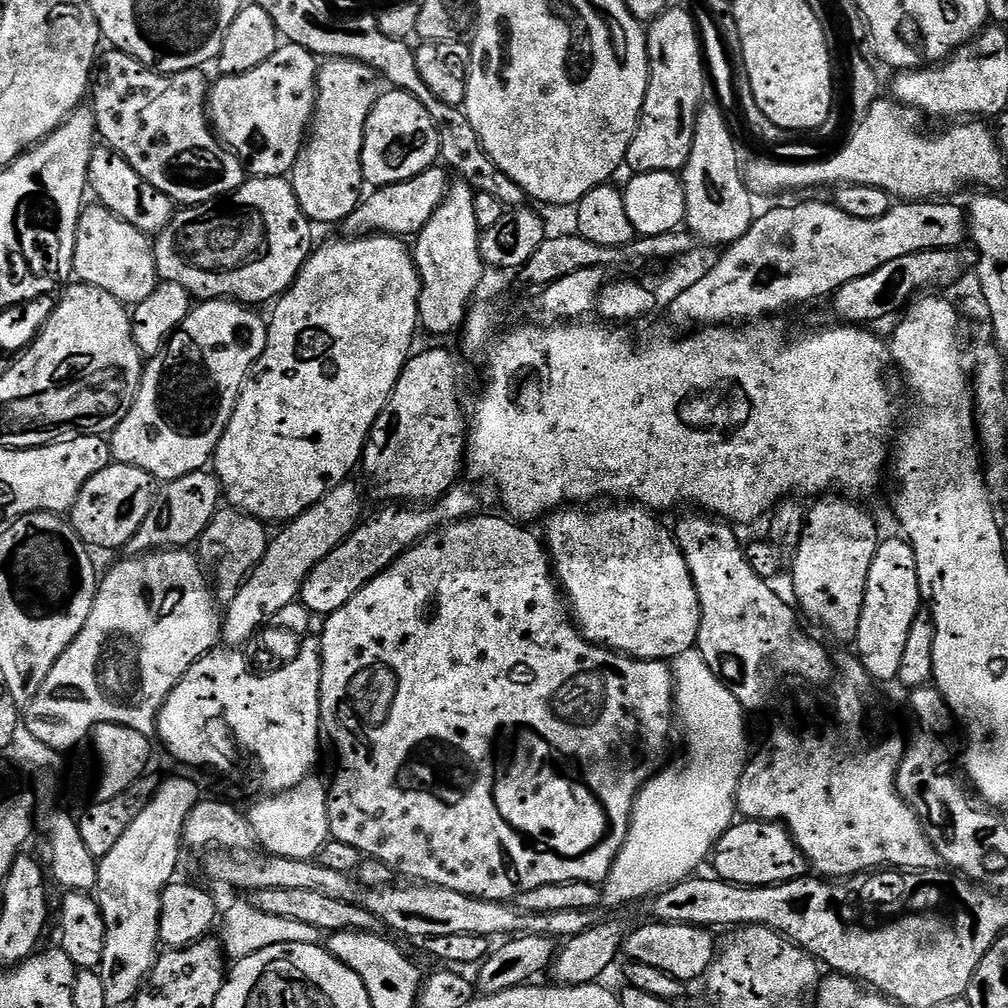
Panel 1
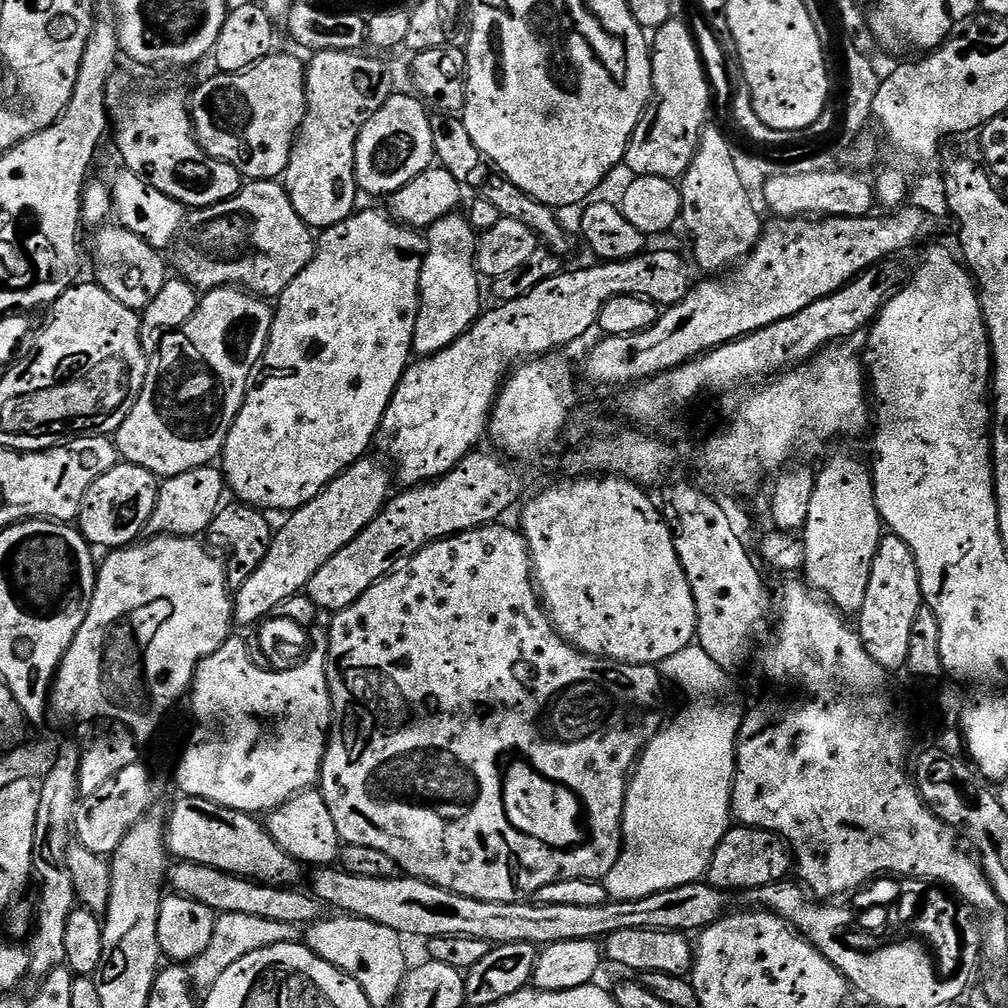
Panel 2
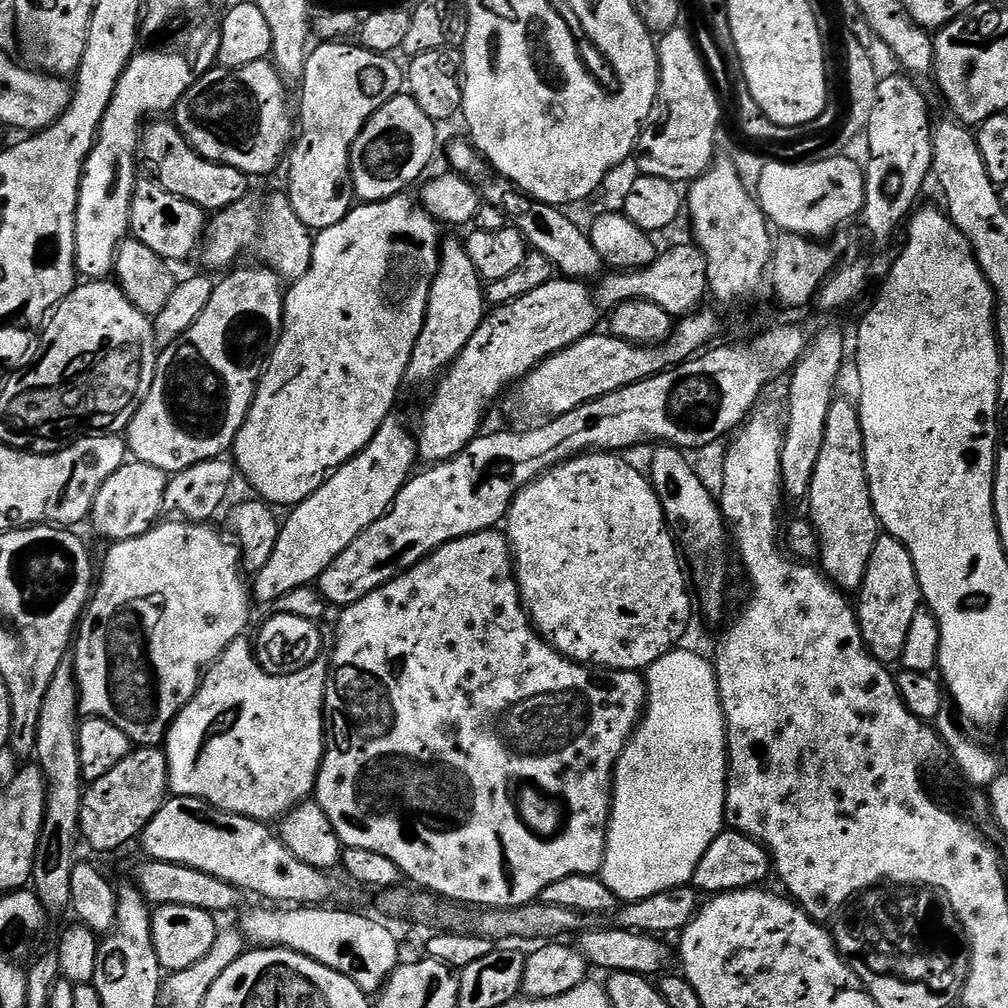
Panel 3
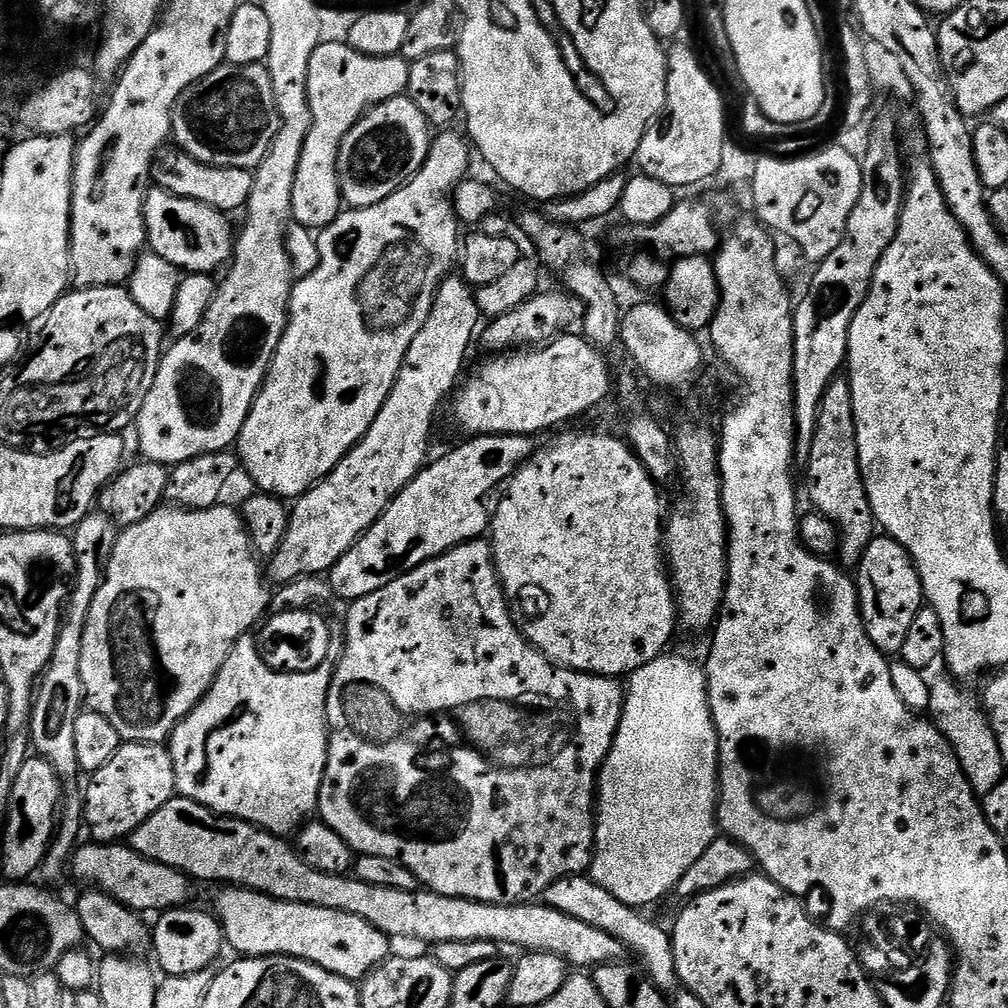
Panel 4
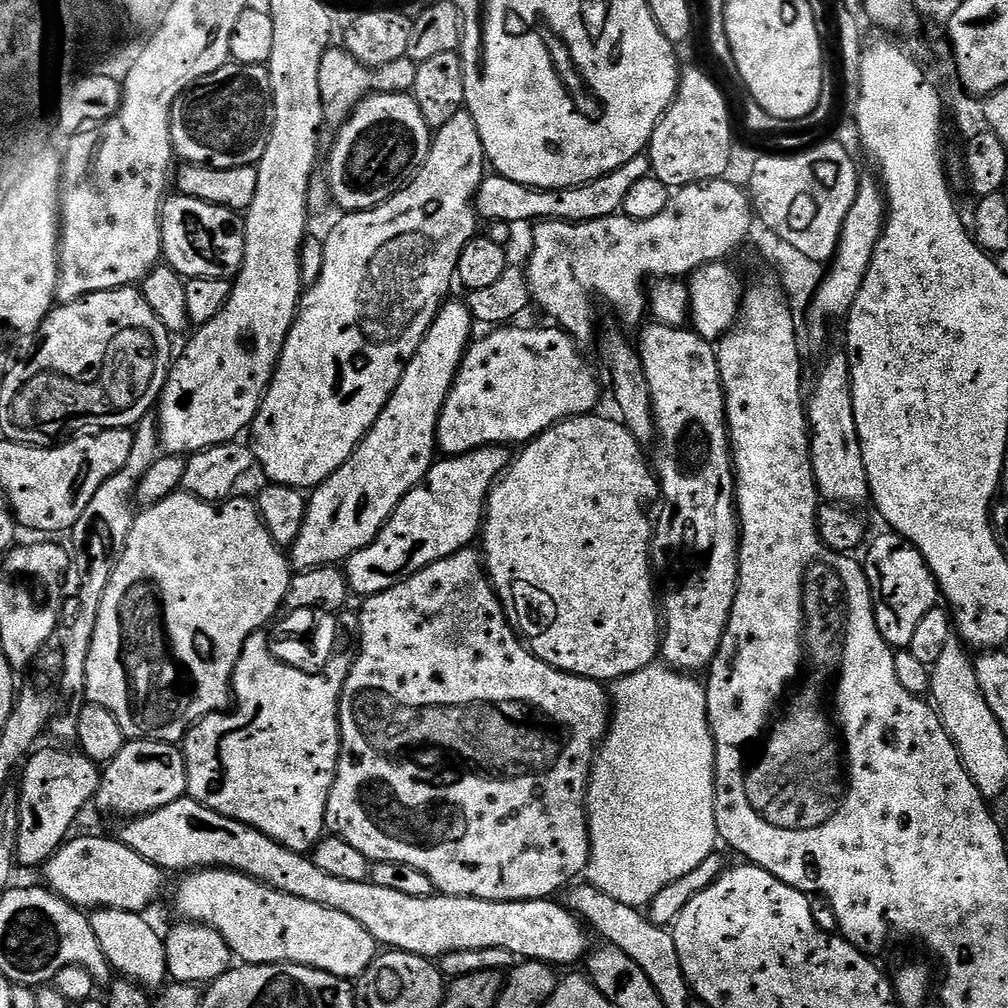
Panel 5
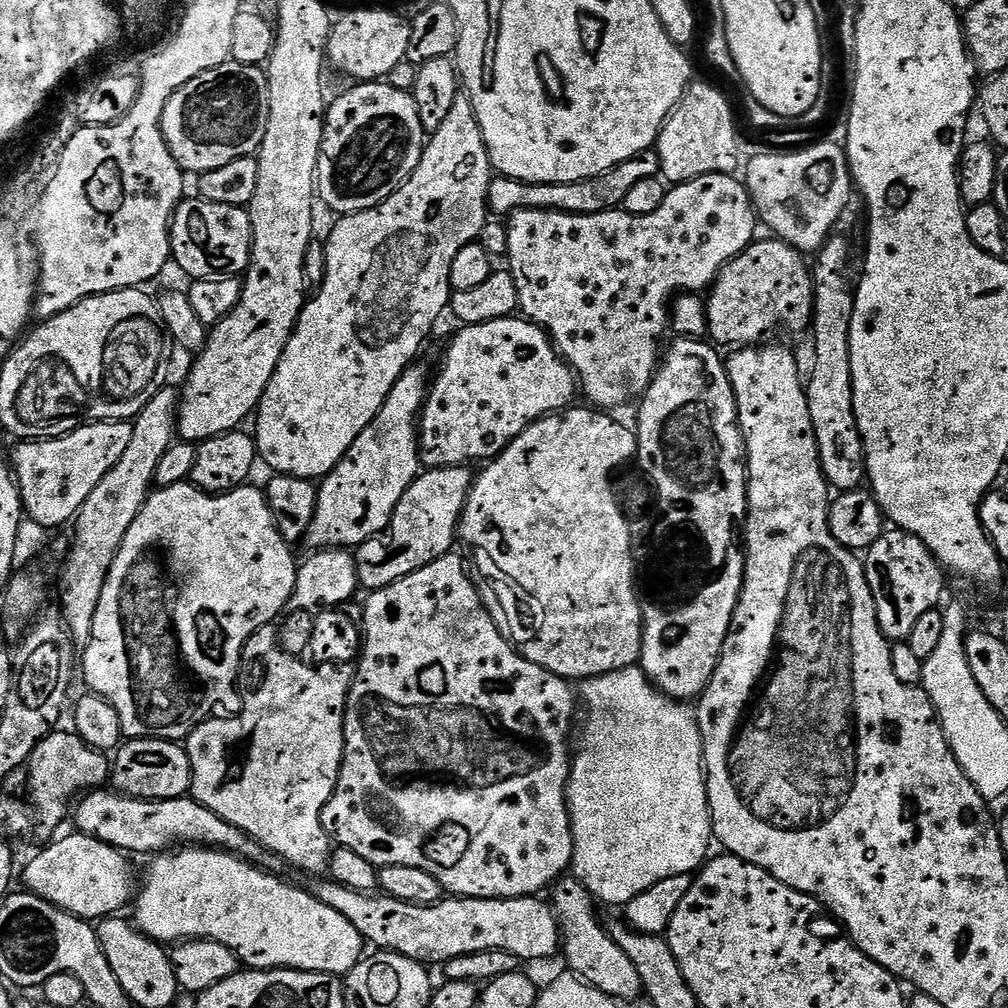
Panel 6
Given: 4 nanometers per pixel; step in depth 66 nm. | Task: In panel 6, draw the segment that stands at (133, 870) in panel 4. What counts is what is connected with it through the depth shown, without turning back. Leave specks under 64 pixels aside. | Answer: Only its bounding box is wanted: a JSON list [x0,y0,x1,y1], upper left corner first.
[23,831,134,922]

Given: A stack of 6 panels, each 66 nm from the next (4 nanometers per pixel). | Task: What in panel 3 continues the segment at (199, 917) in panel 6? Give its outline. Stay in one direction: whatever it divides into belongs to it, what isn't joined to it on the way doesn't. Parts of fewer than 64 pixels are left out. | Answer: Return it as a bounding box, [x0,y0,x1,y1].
[243,906,402,993]

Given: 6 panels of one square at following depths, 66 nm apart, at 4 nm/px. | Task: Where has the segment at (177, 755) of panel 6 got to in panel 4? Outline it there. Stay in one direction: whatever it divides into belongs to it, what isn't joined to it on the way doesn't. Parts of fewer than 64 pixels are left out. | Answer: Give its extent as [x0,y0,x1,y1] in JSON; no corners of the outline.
[84,743,177,844]

